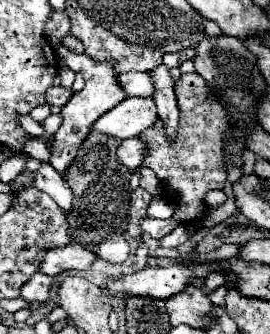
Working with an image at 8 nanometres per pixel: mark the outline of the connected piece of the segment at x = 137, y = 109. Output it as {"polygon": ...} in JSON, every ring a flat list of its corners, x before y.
{"polygon":[[127,97,107,115,97,119,93,129,111,137,127,139,141,135,145,129,153,127,155,121,157,107,151,97]]}

